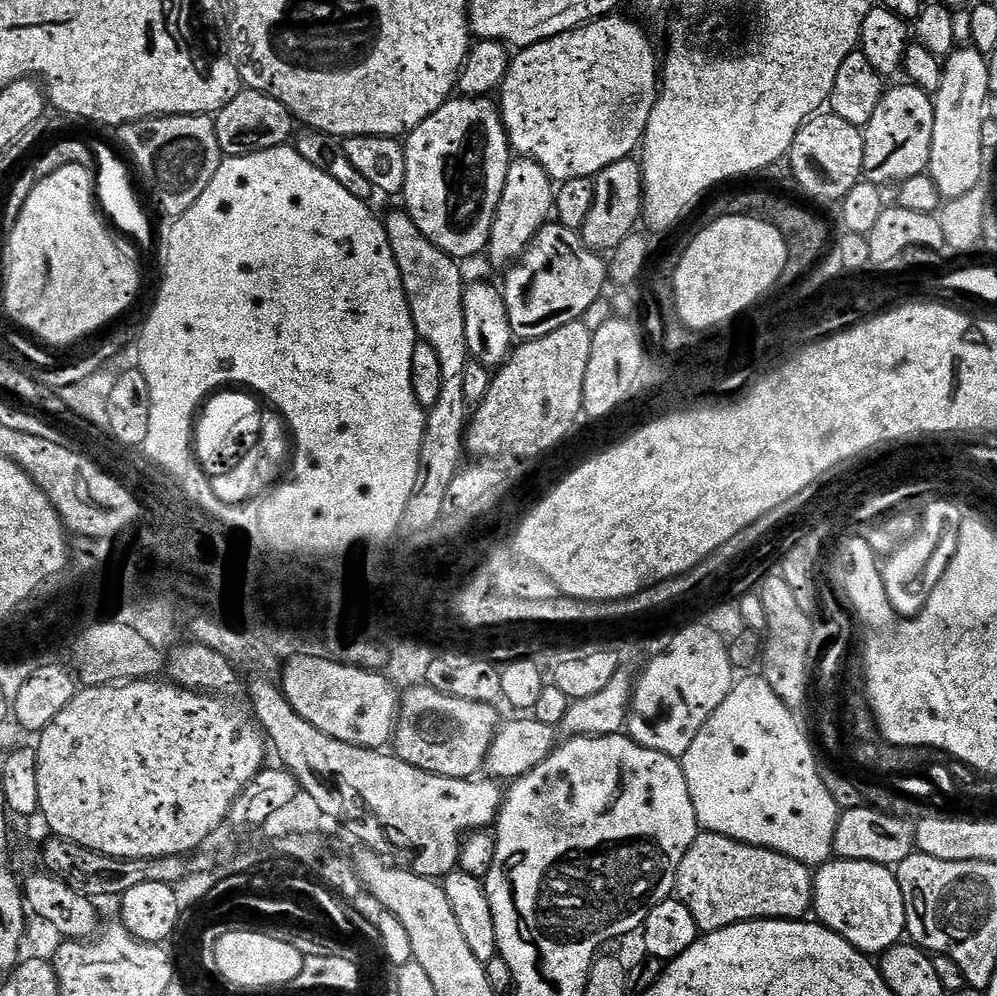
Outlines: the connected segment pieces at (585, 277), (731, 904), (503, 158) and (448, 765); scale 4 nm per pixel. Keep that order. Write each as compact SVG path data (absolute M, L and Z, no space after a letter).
M555 222L540 228L524 255L505 275L502 291L508 322L513 337L522 342L537 340L581 319L586 309L604 294L604 286L608 284L605 259L588 249L579 249L577 233Z
M701 831L678 866L675 895L694 914L701 933L747 920L802 920L813 911L811 867L769 848Z
M449 98L445 100L441 108L434 110L434 114L430 114L430 118L426 118L426 122L422 122L413 132L408 133L403 141L403 146L404 157L406 158L406 182L404 183L402 201L404 200L405 205L403 207L406 209L409 218L413 220L426 239L436 246L438 250L444 251L446 255L451 256L455 261L464 262L467 256L476 256L479 252L481 255L488 247L494 214L496 213L498 202L502 198L502 186L506 186L506 174L510 163L508 135L504 132L504 124L500 121L497 105L488 98Z
M427 686L409 687L398 704L394 752L418 770L459 780L475 777L485 767L502 717L491 704L466 702Z

